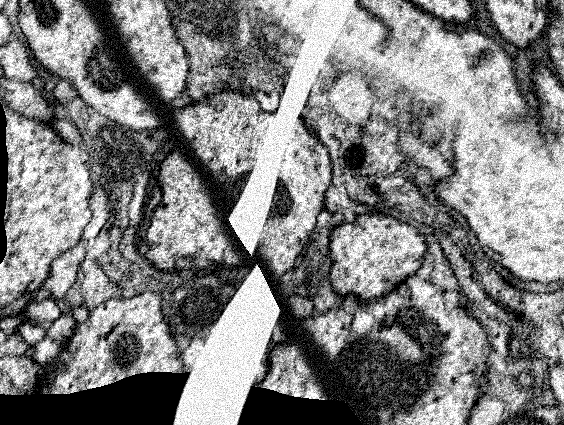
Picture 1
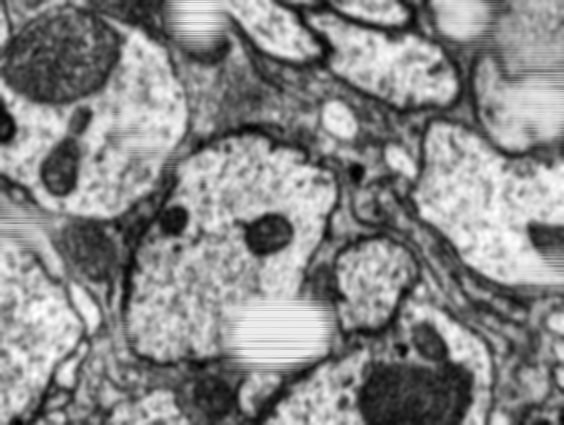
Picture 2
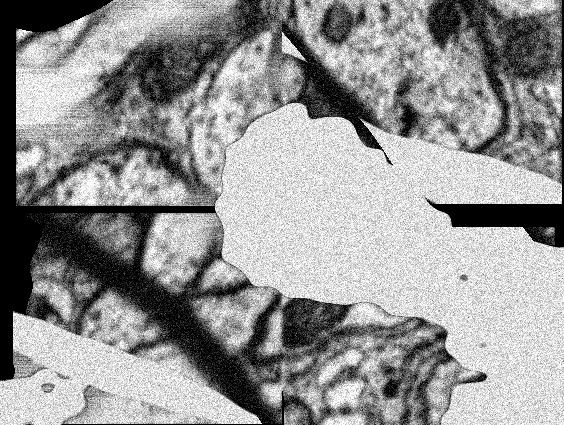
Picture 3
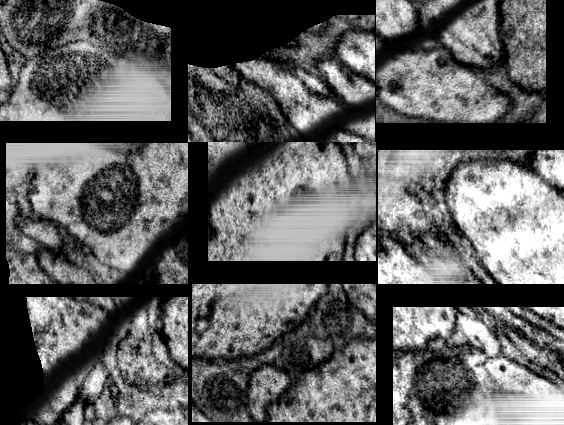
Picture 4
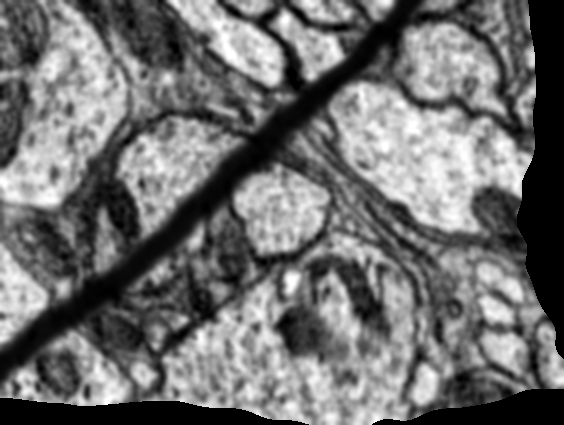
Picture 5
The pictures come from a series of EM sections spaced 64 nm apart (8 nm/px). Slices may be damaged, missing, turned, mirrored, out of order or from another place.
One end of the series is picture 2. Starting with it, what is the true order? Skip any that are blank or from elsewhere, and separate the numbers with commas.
2, 1, 5, 3, 4

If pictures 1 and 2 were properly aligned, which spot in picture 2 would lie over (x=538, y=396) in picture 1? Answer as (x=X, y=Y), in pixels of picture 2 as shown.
(x=552, y=402)

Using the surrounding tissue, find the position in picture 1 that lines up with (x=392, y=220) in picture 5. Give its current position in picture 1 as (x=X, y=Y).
(x=489, y=277)

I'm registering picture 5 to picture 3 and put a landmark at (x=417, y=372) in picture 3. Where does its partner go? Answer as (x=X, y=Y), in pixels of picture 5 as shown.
(x=430, y=287)

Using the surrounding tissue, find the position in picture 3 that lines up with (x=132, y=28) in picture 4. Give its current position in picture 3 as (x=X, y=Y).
(x=250, y=7)

